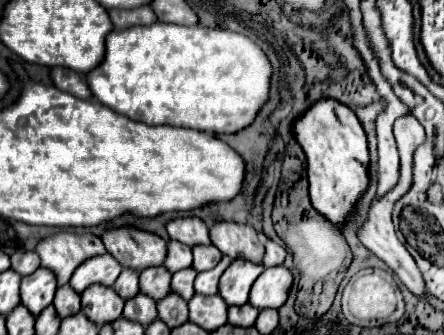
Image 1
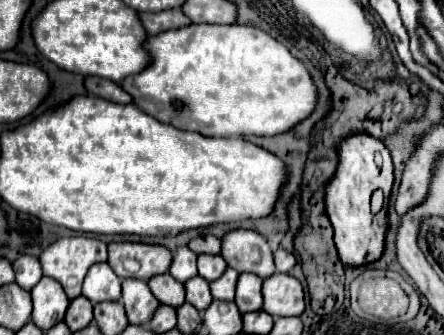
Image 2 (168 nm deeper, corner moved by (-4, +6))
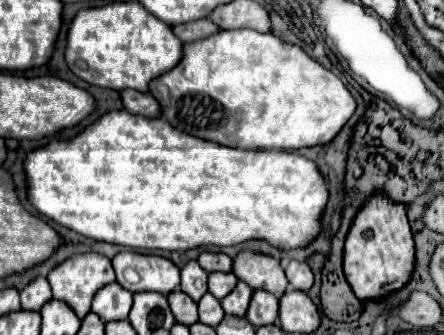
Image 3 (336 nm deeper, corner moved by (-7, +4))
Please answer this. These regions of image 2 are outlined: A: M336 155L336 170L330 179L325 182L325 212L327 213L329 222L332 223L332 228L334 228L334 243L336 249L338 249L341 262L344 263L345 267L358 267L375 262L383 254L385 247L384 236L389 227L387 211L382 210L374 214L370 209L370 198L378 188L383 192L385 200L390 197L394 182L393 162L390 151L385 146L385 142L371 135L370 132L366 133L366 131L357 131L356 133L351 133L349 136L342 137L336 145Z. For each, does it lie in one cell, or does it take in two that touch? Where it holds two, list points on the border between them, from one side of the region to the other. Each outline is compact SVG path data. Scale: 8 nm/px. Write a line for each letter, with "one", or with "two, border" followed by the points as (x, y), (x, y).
A: one

